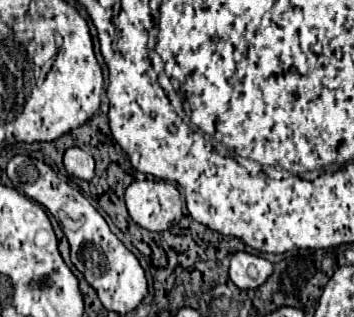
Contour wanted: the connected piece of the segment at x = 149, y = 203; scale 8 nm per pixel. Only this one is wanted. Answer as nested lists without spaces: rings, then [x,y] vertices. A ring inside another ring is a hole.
[[[133,181],[125,189],[125,203],[131,219],[149,231],[167,231],[181,219],[181,195],[167,181]]]

